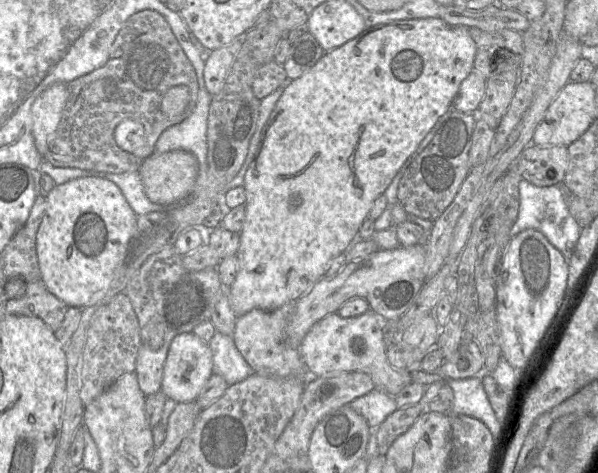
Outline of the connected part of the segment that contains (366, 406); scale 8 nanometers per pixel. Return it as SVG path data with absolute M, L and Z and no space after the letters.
M378 388L348 405L363 416L372 429L376 429L398 409L395 398Z

